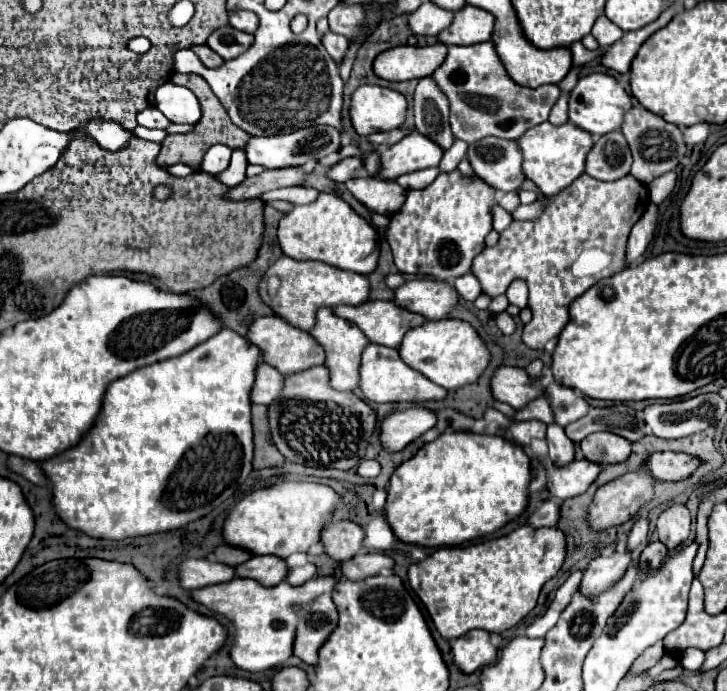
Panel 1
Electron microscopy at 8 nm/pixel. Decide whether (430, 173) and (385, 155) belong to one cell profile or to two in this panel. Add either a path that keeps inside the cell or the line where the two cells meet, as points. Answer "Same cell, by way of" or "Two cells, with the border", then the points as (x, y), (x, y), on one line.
Two cells, with the border (397, 181), (397, 179), (400, 176), (404, 176), (404, 174), (408, 175), (412, 172), (425, 170), (426, 168), (438, 167)

